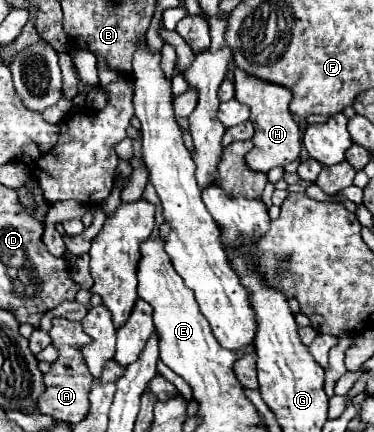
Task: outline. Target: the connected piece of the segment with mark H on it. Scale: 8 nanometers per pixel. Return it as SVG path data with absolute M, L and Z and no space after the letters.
M236 69L234 87L236 87L236 99L242 105L250 107L250 113L252 113L250 121L254 123L254 137L252 137L254 147L244 157L248 169L258 171L258 173L268 173L270 169L274 169L278 165L286 165L286 163L298 159L300 151L302 151L302 141L300 141L298 123L292 119L292 115L288 111L288 103L292 99L290 89L274 85L274 83L264 83L256 77L242 73L240 69Z

